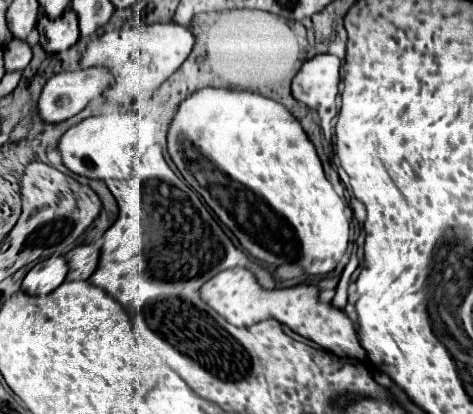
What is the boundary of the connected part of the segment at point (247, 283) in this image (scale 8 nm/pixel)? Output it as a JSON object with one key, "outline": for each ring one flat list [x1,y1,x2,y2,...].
{"outline":[[232,267,208,279,200,289,200,297,232,325,250,327,264,319,276,319,288,325,292,331,300,333,302,337,312,339,322,349,332,351,334,355,340,355,340,357,348,355,360,361,368,359,364,347,360,345,360,337,356,335,356,323,342,309,336,309,330,303,322,303,320,289,316,285,294,285,288,289,262,289,256,277,248,269]]}

